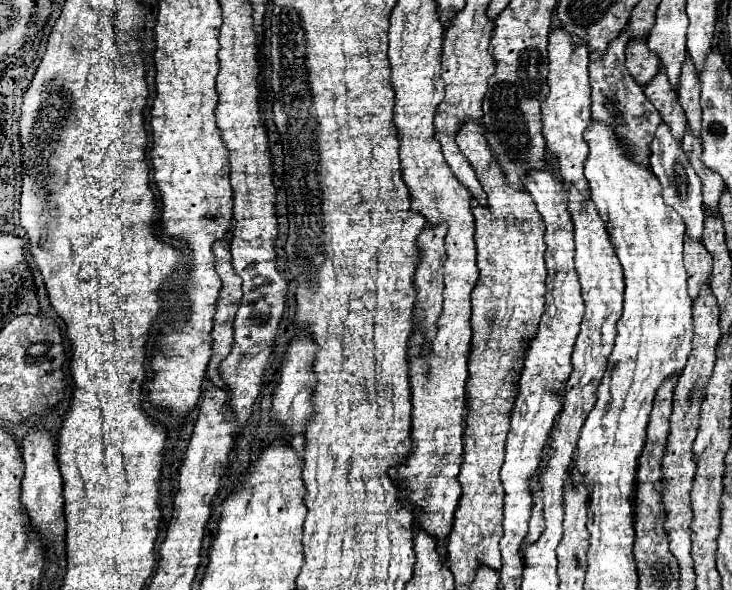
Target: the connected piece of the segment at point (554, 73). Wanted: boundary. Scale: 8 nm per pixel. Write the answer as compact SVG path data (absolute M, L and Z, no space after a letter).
M561 27L551 31L549 35L549 95L545 97L543 111L543 137L547 141L547 151L557 155L565 195L569 195L569 187L575 185L585 197L589 195L589 185L583 175L583 163L589 155L587 143L583 139L583 131L591 121L591 87L589 87L589 49L585 41L577 41L577 37L569 37Z

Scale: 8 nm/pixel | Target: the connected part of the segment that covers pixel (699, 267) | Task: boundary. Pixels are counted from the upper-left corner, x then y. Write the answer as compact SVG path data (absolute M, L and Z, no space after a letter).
M685 235L685 269L689 275L689 295L697 297L701 285L709 283L711 277L711 257L703 241L693 241Z

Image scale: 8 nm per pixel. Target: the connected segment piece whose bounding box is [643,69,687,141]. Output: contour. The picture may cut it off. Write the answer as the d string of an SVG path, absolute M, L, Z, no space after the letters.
M659 69L657 77L653 77L653 81L649 81L649 85L645 85L643 91L661 113L661 119L671 127L673 137L681 141L685 125L687 125L685 111L681 109L677 101L677 91L673 89L673 85L669 85L669 79L665 77L665 69Z

